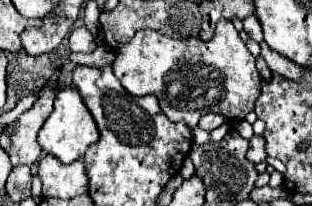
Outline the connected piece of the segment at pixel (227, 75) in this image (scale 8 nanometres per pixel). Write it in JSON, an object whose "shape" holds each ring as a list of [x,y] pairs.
{"shape":[[[219,20],[213,38],[207,42],[201,38],[173,40],[157,30],[139,30],[117,50],[113,74],[133,96],[155,94],[167,118],[175,122],[183,120],[189,128],[195,128],[199,118],[209,112],[223,114],[231,122],[243,120],[253,112],[255,100],[261,94],[261,76],[255,68],[255,56],[251,56],[229,20]]]}

